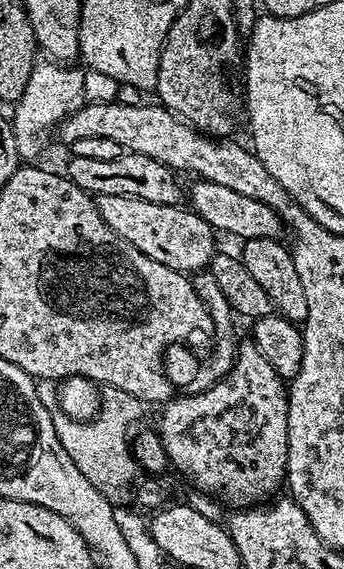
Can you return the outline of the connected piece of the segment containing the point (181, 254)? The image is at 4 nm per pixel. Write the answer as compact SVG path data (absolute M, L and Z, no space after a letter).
M122 194L98 196L95 201L98 214L110 226L110 230L114 230L118 238L126 238L130 246L142 250L146 258L154 258L154 262L162 262L162 266L170 266L170 270L185 274L193 274L199 268L207 269L211 265L218 248L217 237L214 229L191 207L142 202L142 198L130 198Z

